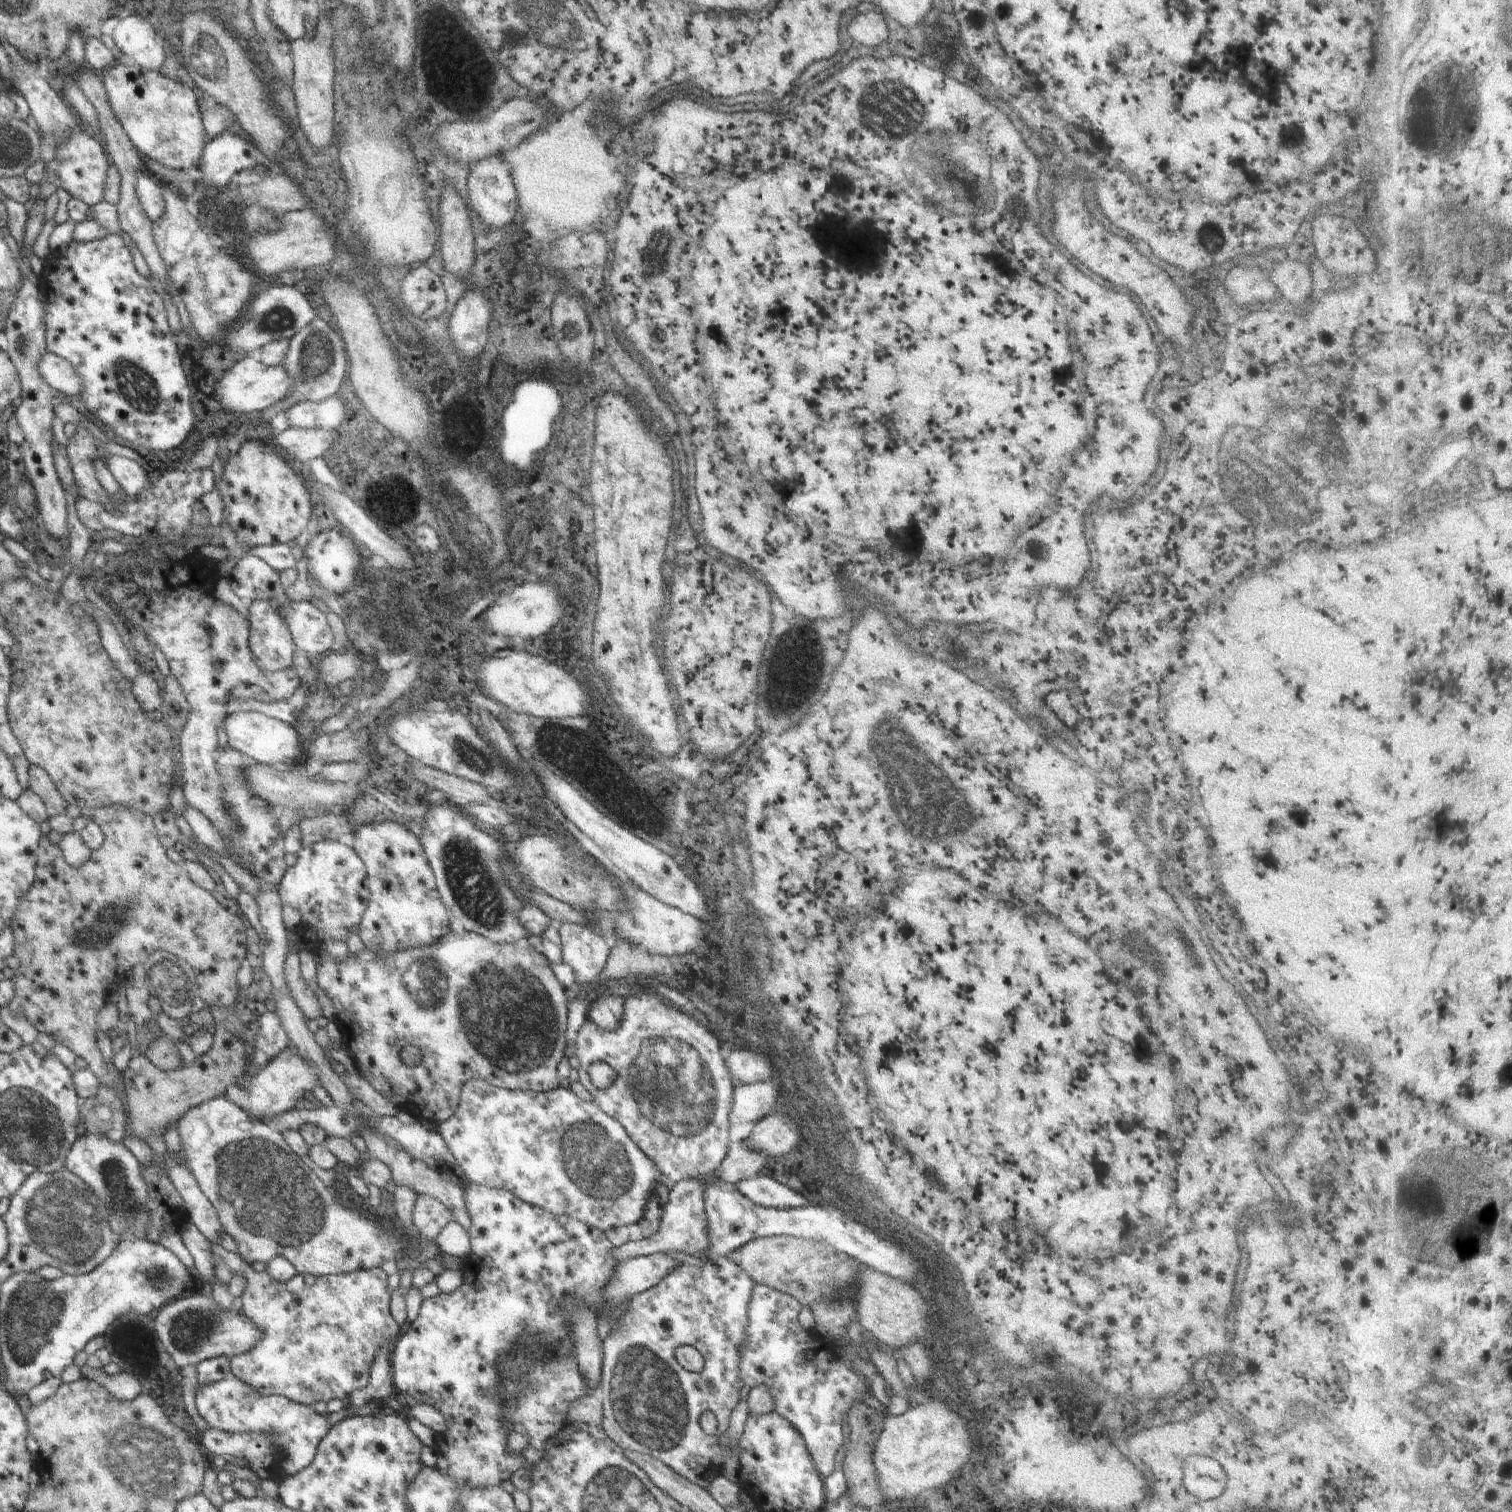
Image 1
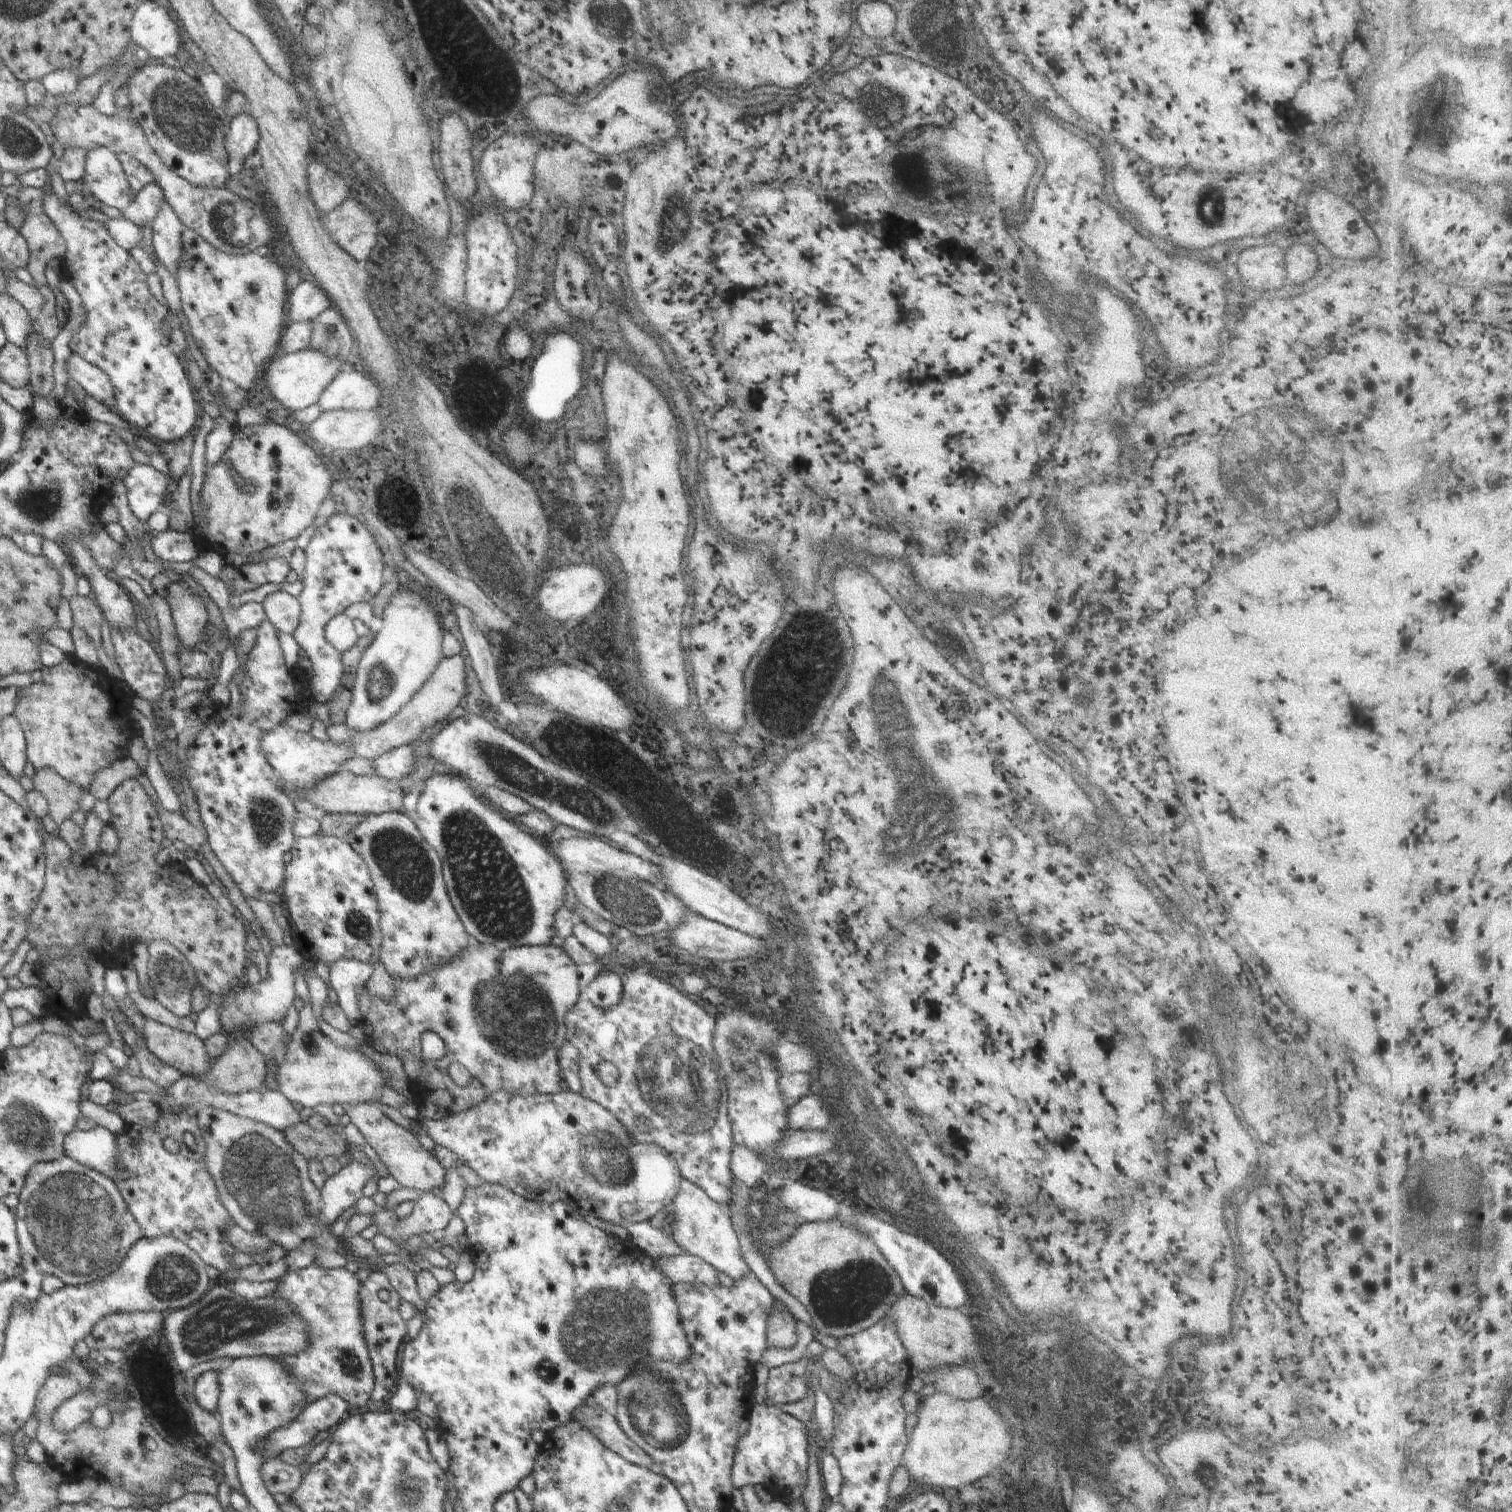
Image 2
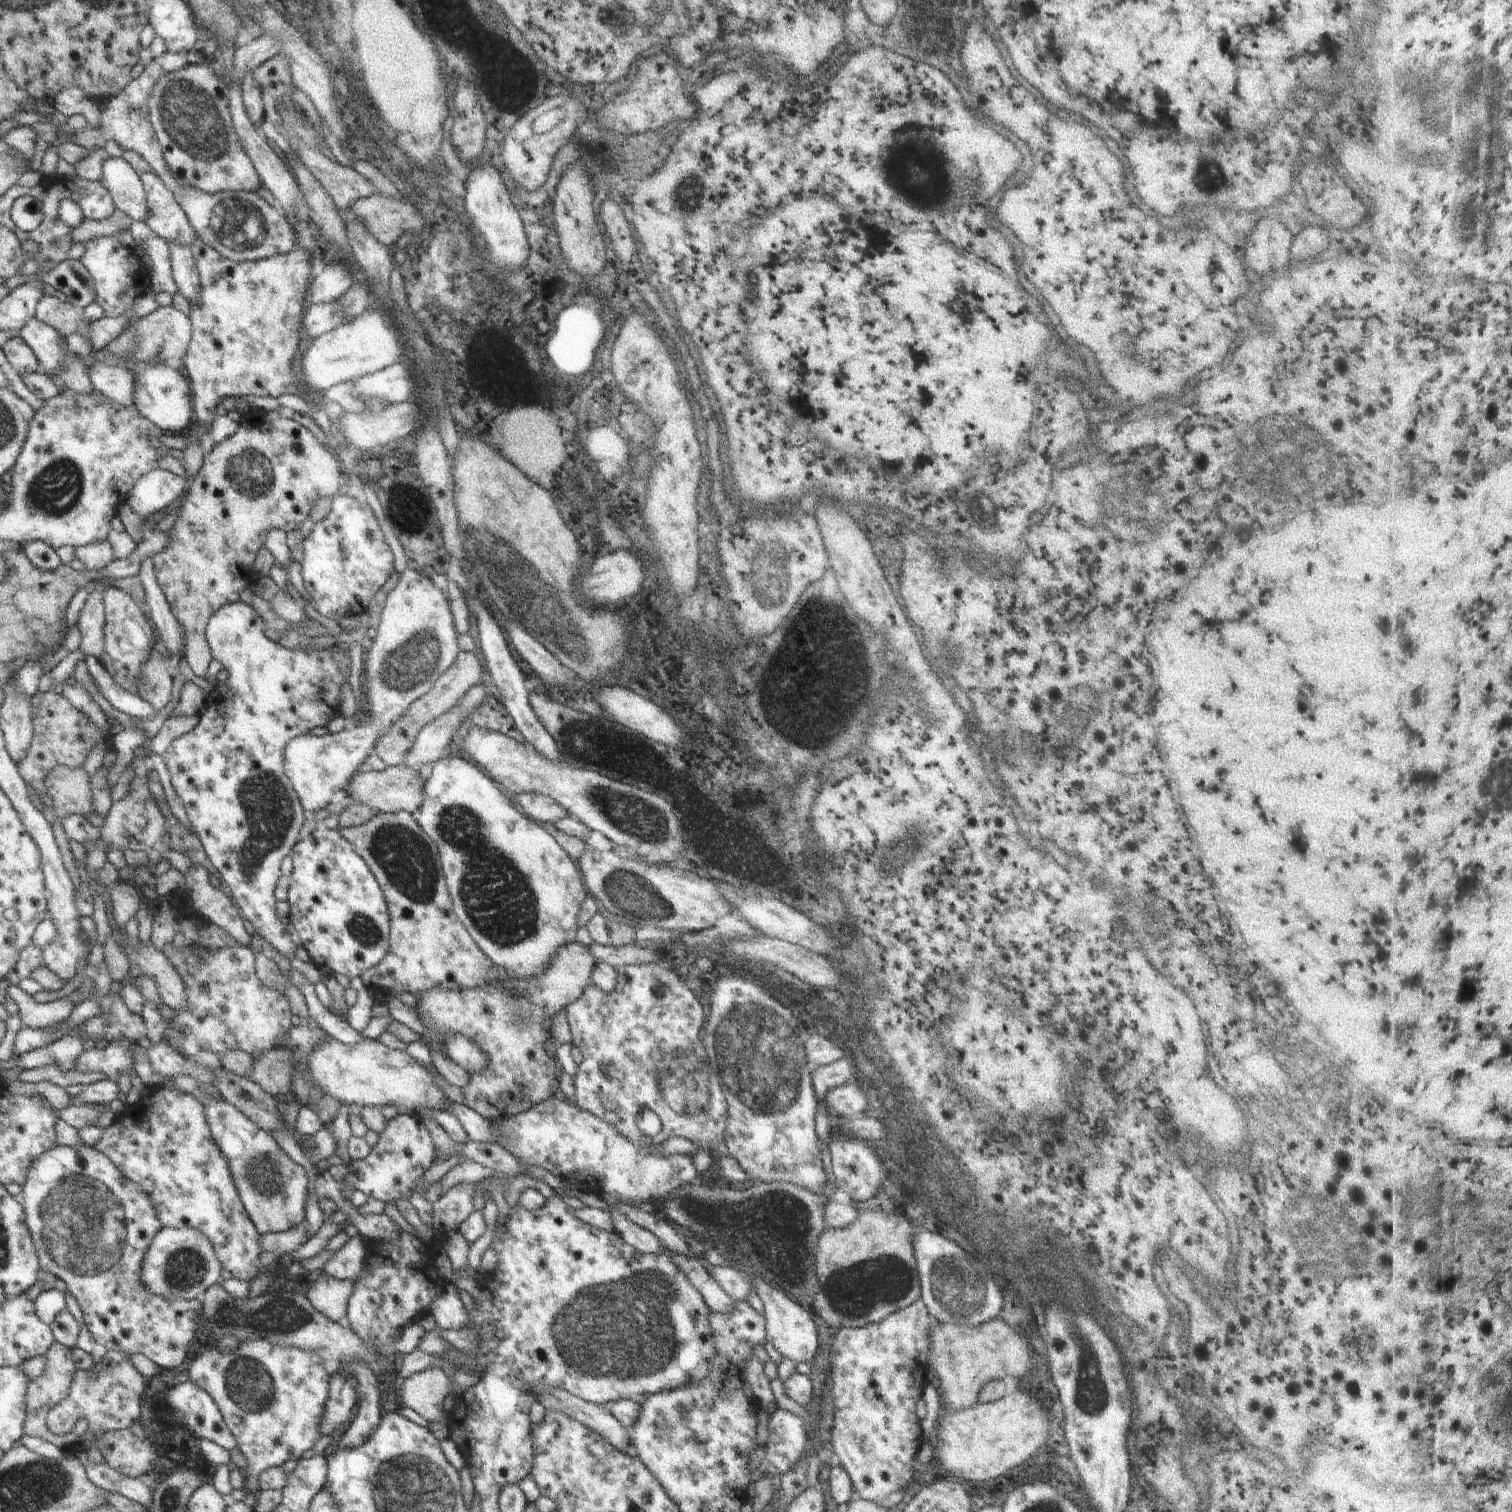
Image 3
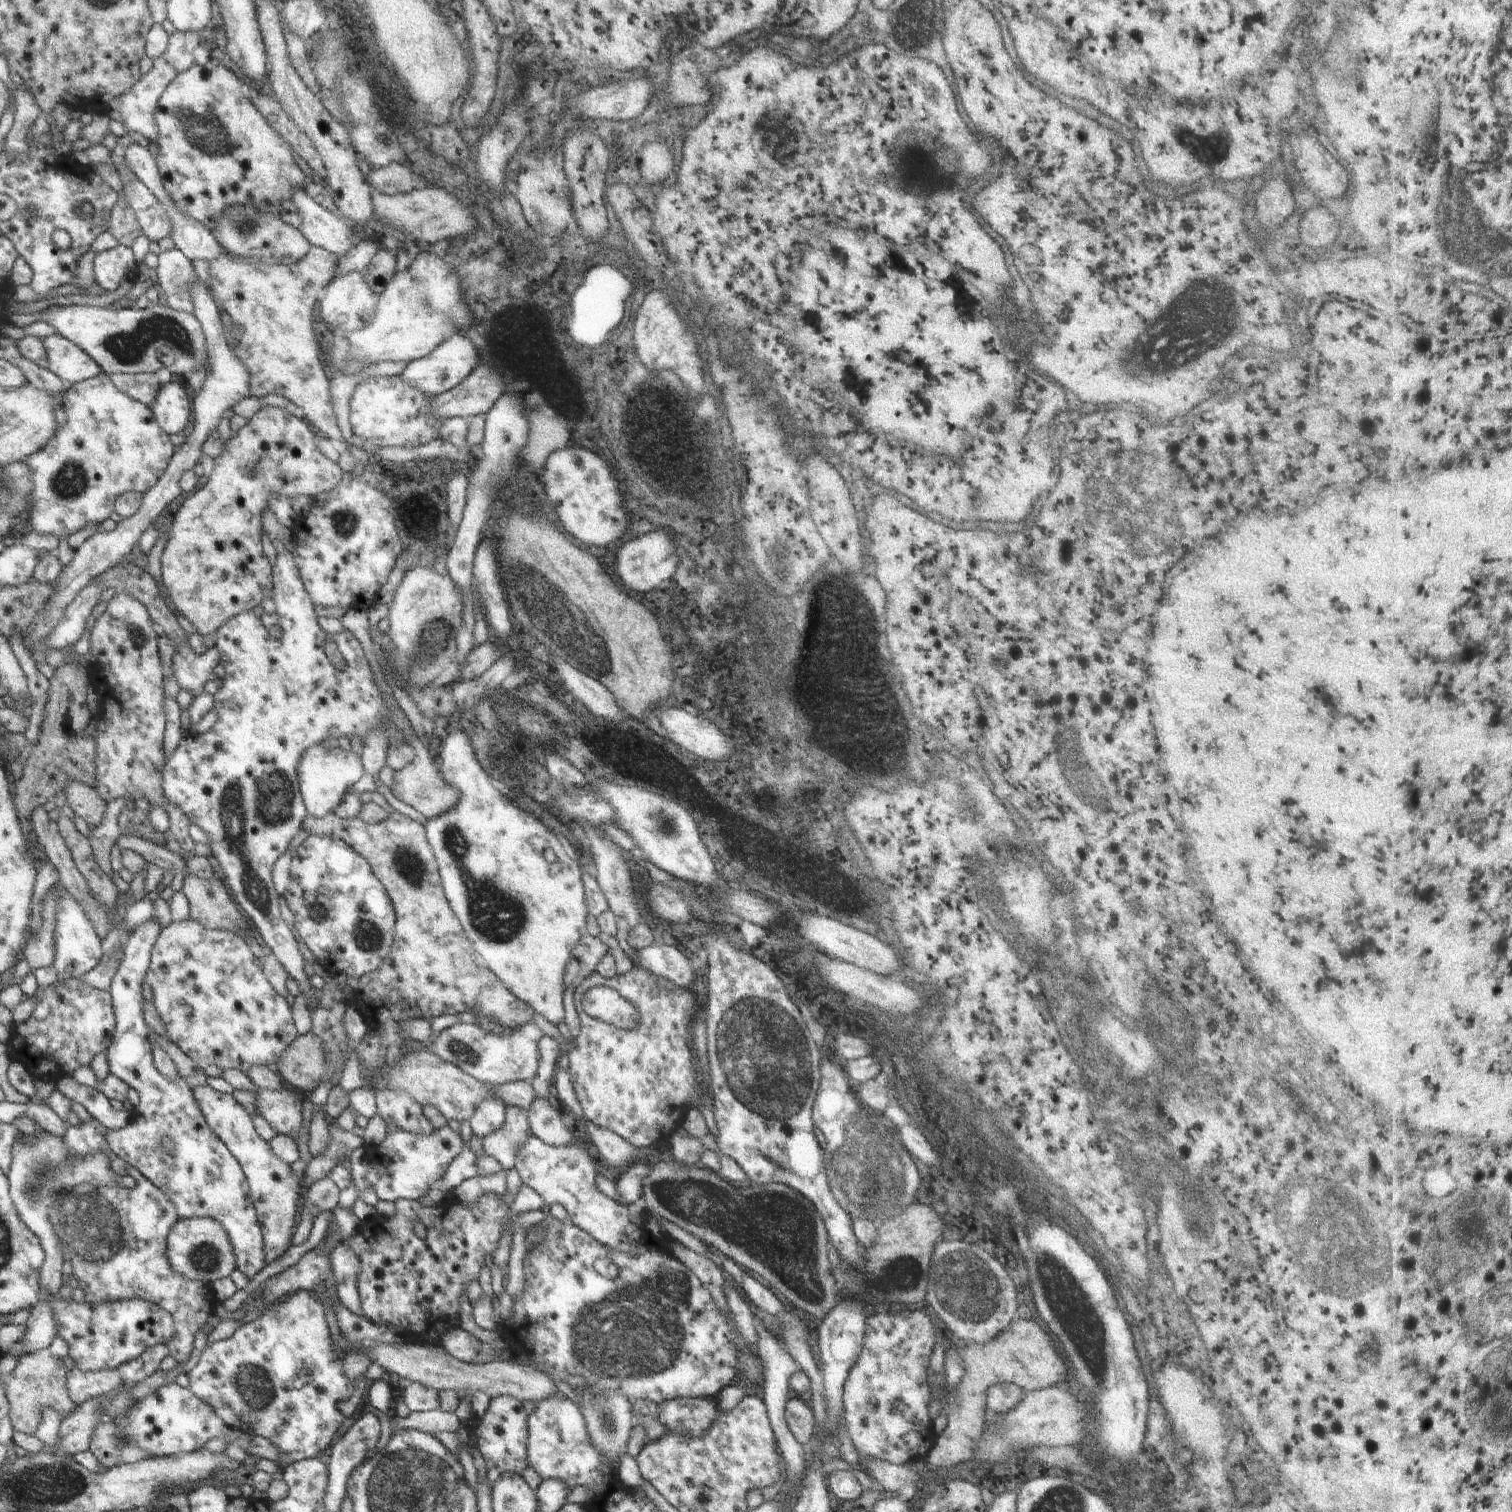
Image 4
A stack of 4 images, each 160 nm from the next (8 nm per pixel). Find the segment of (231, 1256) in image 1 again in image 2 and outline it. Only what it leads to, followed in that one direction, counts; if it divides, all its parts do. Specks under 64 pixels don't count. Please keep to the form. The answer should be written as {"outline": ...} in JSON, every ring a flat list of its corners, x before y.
{"outline":[[314,1264,305,1269,296,1271,288,1270,277,1281,280,1285,274,1293,286,1299,293,1309,305,1318,309,1326,309,1346,297,1355,286,1355,276,1358,282,1364,286,1363,291,1368,291,1373,299,1382,309,1403,317,1401,327,1394,337,1394,350,1406,372,1407,371,1394,375,1385,375,1376,371,1358,369,1357,367,1341,363,1337,362,1315,360,1310,359,1290,363,1276,359,1277,345,1269,325,1269]]}

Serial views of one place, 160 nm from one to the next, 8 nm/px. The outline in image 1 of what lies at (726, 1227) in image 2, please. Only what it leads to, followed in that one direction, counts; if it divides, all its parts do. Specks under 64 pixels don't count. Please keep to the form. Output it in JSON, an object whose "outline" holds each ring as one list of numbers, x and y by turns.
{"outline":[[701,1179,677,1180,676,1186,669,1192,669,1200,663,1212,656,1232,640,1241,629,1241,619,1247,614,1247,613,1255,624,1262,636,1257,648,1256,654,1253,680,1252,706,1262,707,1251,711,1248,708,1217,705,1211,704,1188]]}

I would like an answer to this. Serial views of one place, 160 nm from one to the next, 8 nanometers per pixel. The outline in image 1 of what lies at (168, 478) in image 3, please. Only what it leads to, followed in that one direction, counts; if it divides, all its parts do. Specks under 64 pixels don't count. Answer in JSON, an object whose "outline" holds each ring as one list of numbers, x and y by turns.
{"outline":[[112,455,105,464,112,476,118,481,126,496,136,499,150,486,146,469,137,460]]}

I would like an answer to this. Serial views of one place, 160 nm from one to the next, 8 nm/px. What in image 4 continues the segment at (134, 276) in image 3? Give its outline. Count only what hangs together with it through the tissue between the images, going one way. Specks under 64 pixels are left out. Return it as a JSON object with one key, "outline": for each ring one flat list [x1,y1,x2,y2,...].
{"outline":[[122,245,94,256,94,279,106,291,115,291,121,280,137,266,133,251]]}

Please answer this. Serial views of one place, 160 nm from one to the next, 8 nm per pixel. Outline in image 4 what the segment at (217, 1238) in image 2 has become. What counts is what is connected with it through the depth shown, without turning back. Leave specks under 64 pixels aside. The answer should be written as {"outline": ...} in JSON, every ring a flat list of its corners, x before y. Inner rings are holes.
{"outline":[[150,918,136,927,123,939,120,966,114,974,109,994,114,1006,115,1032,112,1042,105,1051,108,1070,140,1096,138,1126,109,1130,104,1134,108,1148,126,1164,136,1168,148,1182,166,1194,174,1204,179,1220,190,1218,212,1218,218,1222,234,1252,236,1270,252,1280,266,1265,264,1262,264,1238,256,1210,250,1200,249,1186,237,1164,236,1158,212,1132,205,1122,198,1100,184,1080,170,1082,153,1064,153,1053,144,1013,142,984,146,981,151,962,151,951,160,935,160,924],[170,1138,174,1152,170,1154,162,1142]]}

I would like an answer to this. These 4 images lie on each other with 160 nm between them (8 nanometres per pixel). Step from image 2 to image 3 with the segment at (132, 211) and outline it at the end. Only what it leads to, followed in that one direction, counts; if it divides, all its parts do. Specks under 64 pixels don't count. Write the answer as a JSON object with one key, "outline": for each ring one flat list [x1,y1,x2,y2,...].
{"outline":[[152,170,140,173,139,177,147,194,149,217,146,224,156,236,191,249,198,236,172,192]]}

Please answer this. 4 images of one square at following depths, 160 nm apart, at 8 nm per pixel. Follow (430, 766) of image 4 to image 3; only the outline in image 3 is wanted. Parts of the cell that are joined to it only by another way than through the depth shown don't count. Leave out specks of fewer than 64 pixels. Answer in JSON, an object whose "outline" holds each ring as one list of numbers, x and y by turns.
{"outline":[[402,764,386,767,383,771,355,773,344,790,352,799,356,796,357,802,364,803,374,812,377,810,380,810,380,813,406,811,412,815,417,812,425,799,425,782,420,777,418,768]]}

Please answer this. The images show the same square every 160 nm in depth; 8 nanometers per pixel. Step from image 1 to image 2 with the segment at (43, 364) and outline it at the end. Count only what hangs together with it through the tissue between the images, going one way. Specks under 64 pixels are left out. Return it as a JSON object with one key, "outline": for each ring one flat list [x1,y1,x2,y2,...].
{"outline":[[72,353,68,358,67,367,68,377,79,382,77,387,82,387,97,401,106,402,111,409,117,408,114,385,110,377,99,366]]}

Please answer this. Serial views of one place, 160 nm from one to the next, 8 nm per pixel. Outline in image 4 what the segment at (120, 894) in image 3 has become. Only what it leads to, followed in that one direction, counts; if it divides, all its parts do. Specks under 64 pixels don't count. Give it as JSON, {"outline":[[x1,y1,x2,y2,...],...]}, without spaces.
{"outline":[[117,798,108,801,106,803,107,808,104,812,104,818,102,818,102,824,98,827,90,827,90,836,88,836,89,844,94,850,98,866,102,868,104,874,112,880,112,884,122,894,130,892,130,884,112,869,110,850,116,844,116,840,123,834,118,818,120,812,127,806,127,802,130,800,134,800,134,798]]}

